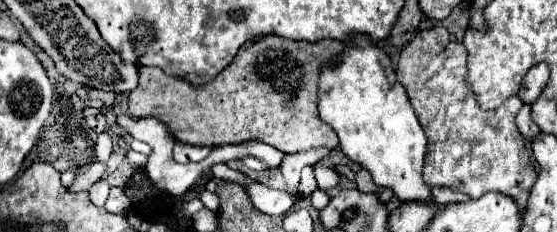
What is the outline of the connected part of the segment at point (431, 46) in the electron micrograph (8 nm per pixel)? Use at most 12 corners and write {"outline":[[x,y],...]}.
{"outline":[[418,31],[396,77],[428,137],[422,179],[524,209],[538,179],[514,121],[464,99],[464,45]]}

